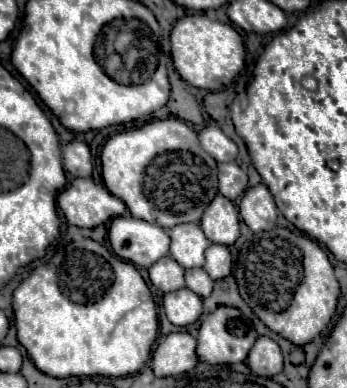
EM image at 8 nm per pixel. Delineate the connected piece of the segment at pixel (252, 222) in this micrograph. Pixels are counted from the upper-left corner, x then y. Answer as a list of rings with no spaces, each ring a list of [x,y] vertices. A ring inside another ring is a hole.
[[[264,184],[248,188],[240,202],[240,216],[252,232],[266,232],[276,224],[276,204]]]

